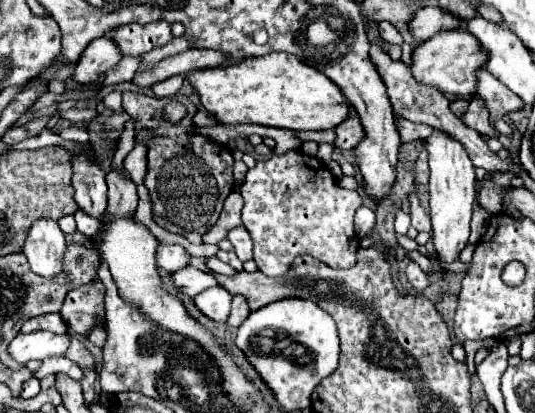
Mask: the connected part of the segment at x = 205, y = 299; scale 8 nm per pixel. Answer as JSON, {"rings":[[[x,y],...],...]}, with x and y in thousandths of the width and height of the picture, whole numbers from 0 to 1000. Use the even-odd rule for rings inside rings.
{"rings":[[[396,692],[363,722],[366,746],[400,780],[422,780],[430,760],[430,731],[434,712],[426,712],[426,702],[415,692]]]}

